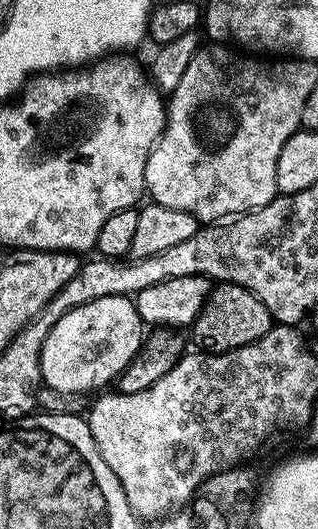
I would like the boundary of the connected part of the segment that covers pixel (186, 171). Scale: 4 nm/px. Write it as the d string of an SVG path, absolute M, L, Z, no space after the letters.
M207 44L196 50L185 72L181 72L177 88L170 91L166 99L167 121L164 130L145 160L143 184L150 201L165 208L189 212L200 224L215 224L232 216L259 210L272 202L277 197L277 156L281 156L285 140L300 129L299 102L291 104L289 110L275 114L253 114L253 110L241 110L239 114L237 108L233 110L229 104L225 104L225 68L229 68L235 53L227 44Z

